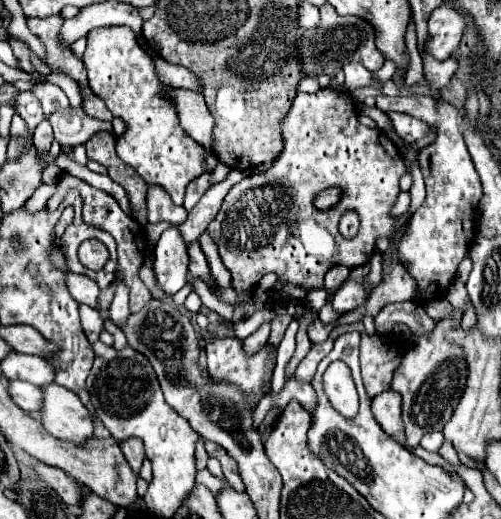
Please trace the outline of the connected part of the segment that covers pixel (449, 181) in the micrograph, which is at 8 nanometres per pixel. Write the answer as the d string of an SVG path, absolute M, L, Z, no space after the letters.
M376 97L376 107L380 111L398 111L408 113L416 119L432 123L438 129L438 137L432 145L420 151L418 163L426 181L426 201L412 215L406 231L398 243L398 261L408 265L406 271L416 279L416 285L426 301L436 299L440 293L448 289L452 279L456 277L458 265L464 259L470 241L476 231L476 211L482 199L482 183L478 173L474 171L474 163L468 155L464 137L458 125L458 111L440 101L438 105L430 97Z

